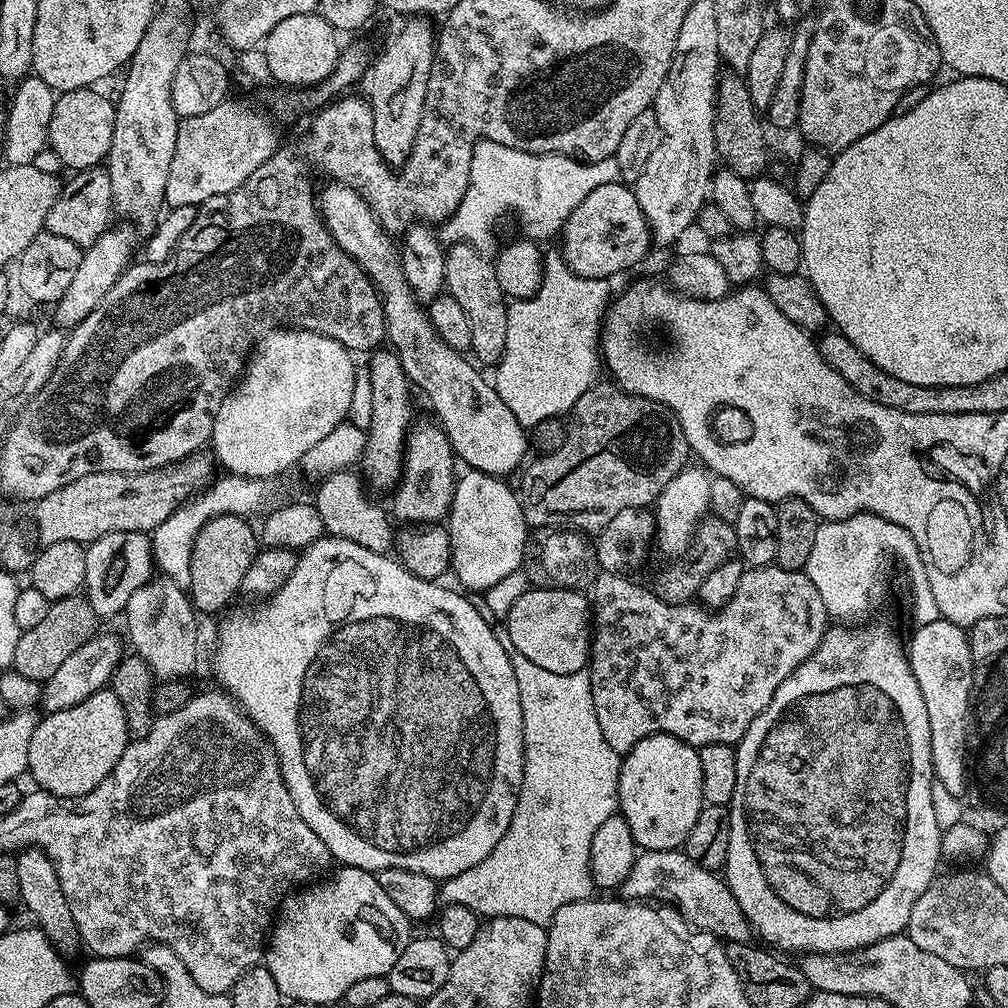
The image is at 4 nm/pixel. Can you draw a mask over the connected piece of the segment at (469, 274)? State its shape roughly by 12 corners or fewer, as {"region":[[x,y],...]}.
{"region":[[474,244],[447,245],[444,287],[470,318],[475,363],[506,350],[509,301]]}

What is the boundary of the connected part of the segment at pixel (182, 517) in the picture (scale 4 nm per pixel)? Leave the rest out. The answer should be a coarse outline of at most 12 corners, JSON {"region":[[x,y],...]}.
{"region":[[224,474],[150,534],[155,567],[182,589],[198,530],[251,517],[267,479]]}

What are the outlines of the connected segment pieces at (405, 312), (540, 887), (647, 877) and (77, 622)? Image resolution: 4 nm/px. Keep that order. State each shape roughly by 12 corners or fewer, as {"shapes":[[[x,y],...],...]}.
{"shapes":[[[353,188],[318,207],[384,307],[387,343],[469,469],[525,463],[526,429],[438,338],[397,245]],[[493,623],[514,678],[514,818],[445,905],[547,926],[593,895],[590,842],[622,756],[587,671],[542,670]],[[682,850],[641,851],[618,892],[746,944],[752,922]],[[83,595],[52,601],[34,630],[20,633],[12,668],[50,678],[97,635]]]}

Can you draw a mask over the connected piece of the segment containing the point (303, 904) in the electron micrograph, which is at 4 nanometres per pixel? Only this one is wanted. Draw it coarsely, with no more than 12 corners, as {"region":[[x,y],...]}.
{"region":[[345,867],[285,896],[262,964],[289,1001],[387,976],[413,921]]}

